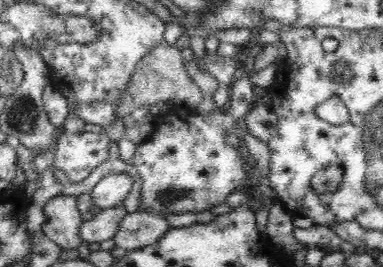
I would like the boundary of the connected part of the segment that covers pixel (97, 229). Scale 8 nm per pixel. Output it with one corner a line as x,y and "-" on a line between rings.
124,204
116,207
103,209
90,220
80,225
80,238
88,243
102,243
113,239
116,235
121,219
127,214

